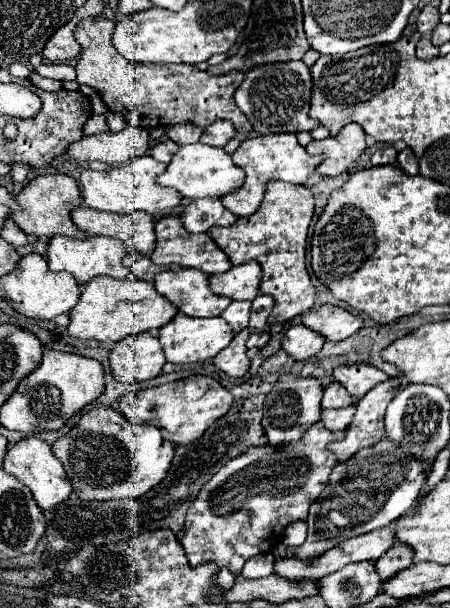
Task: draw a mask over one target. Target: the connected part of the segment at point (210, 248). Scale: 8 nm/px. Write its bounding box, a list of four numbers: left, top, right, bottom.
[150,214,232,274]

